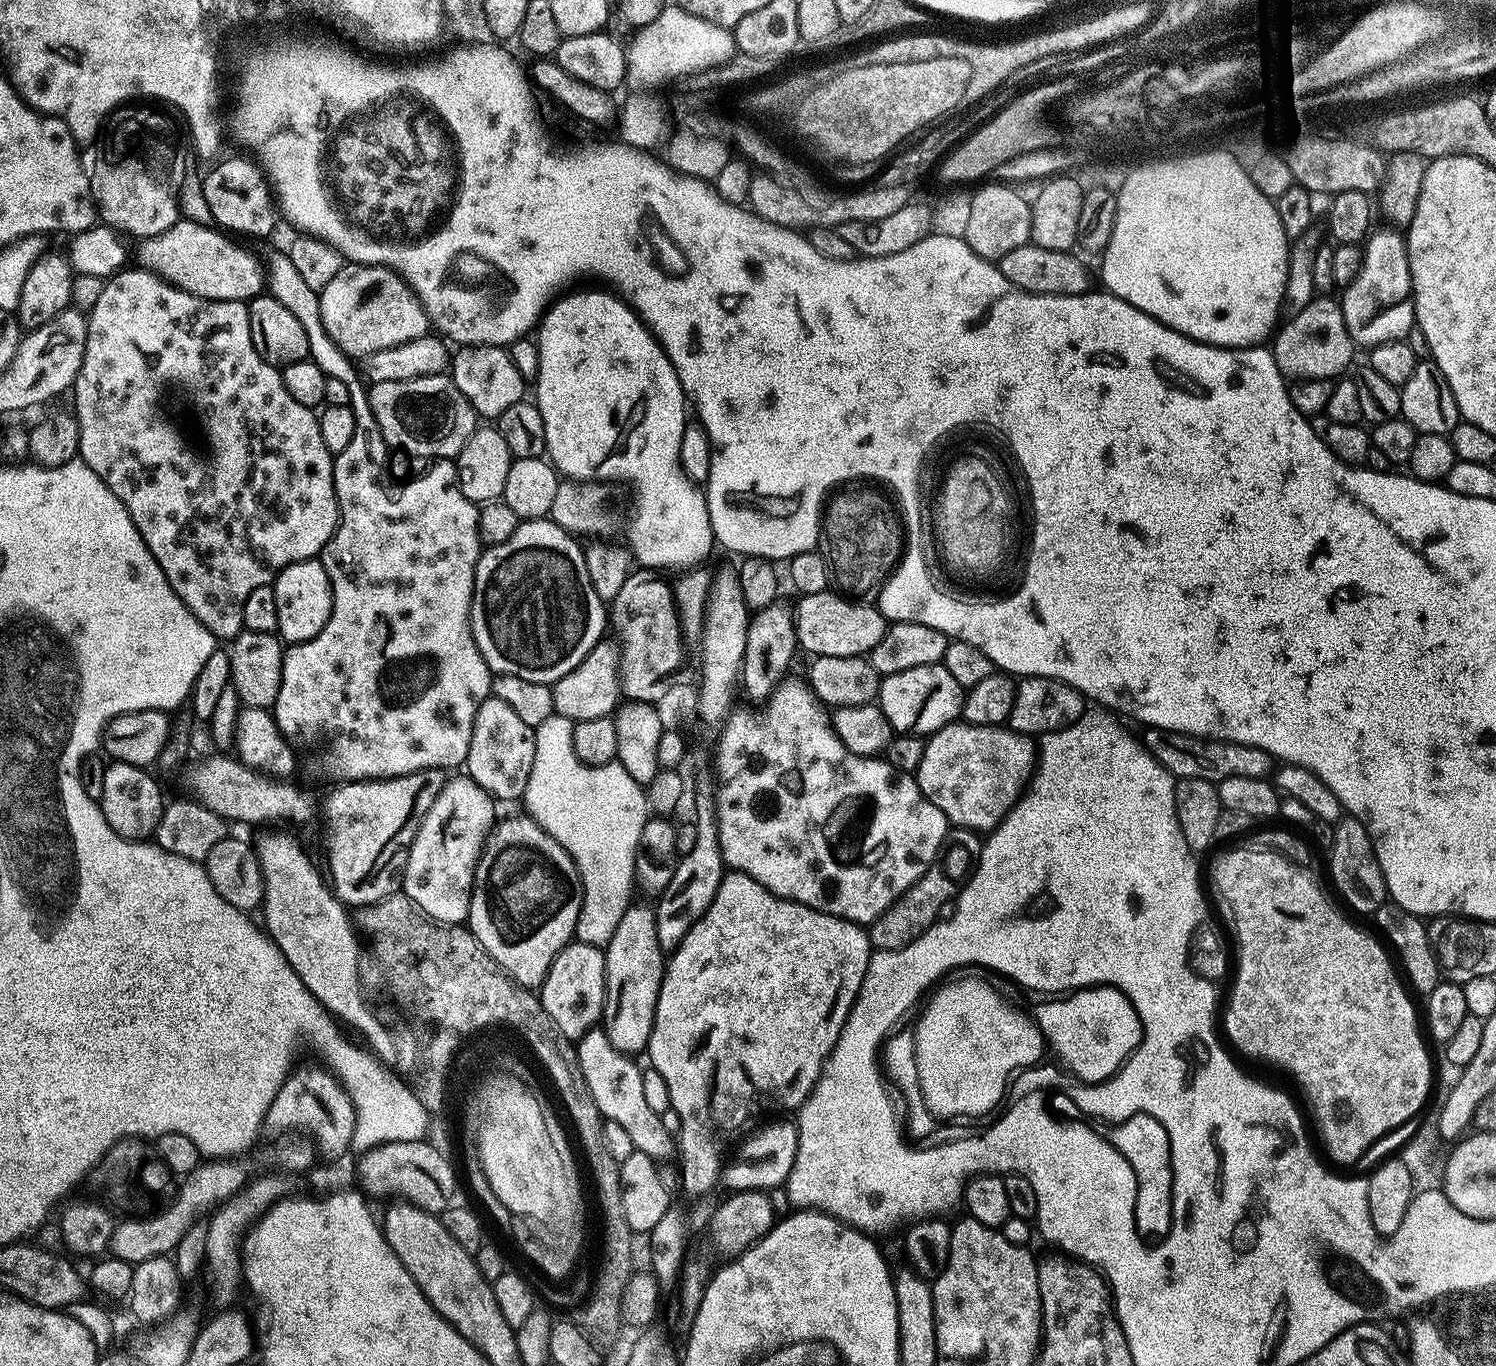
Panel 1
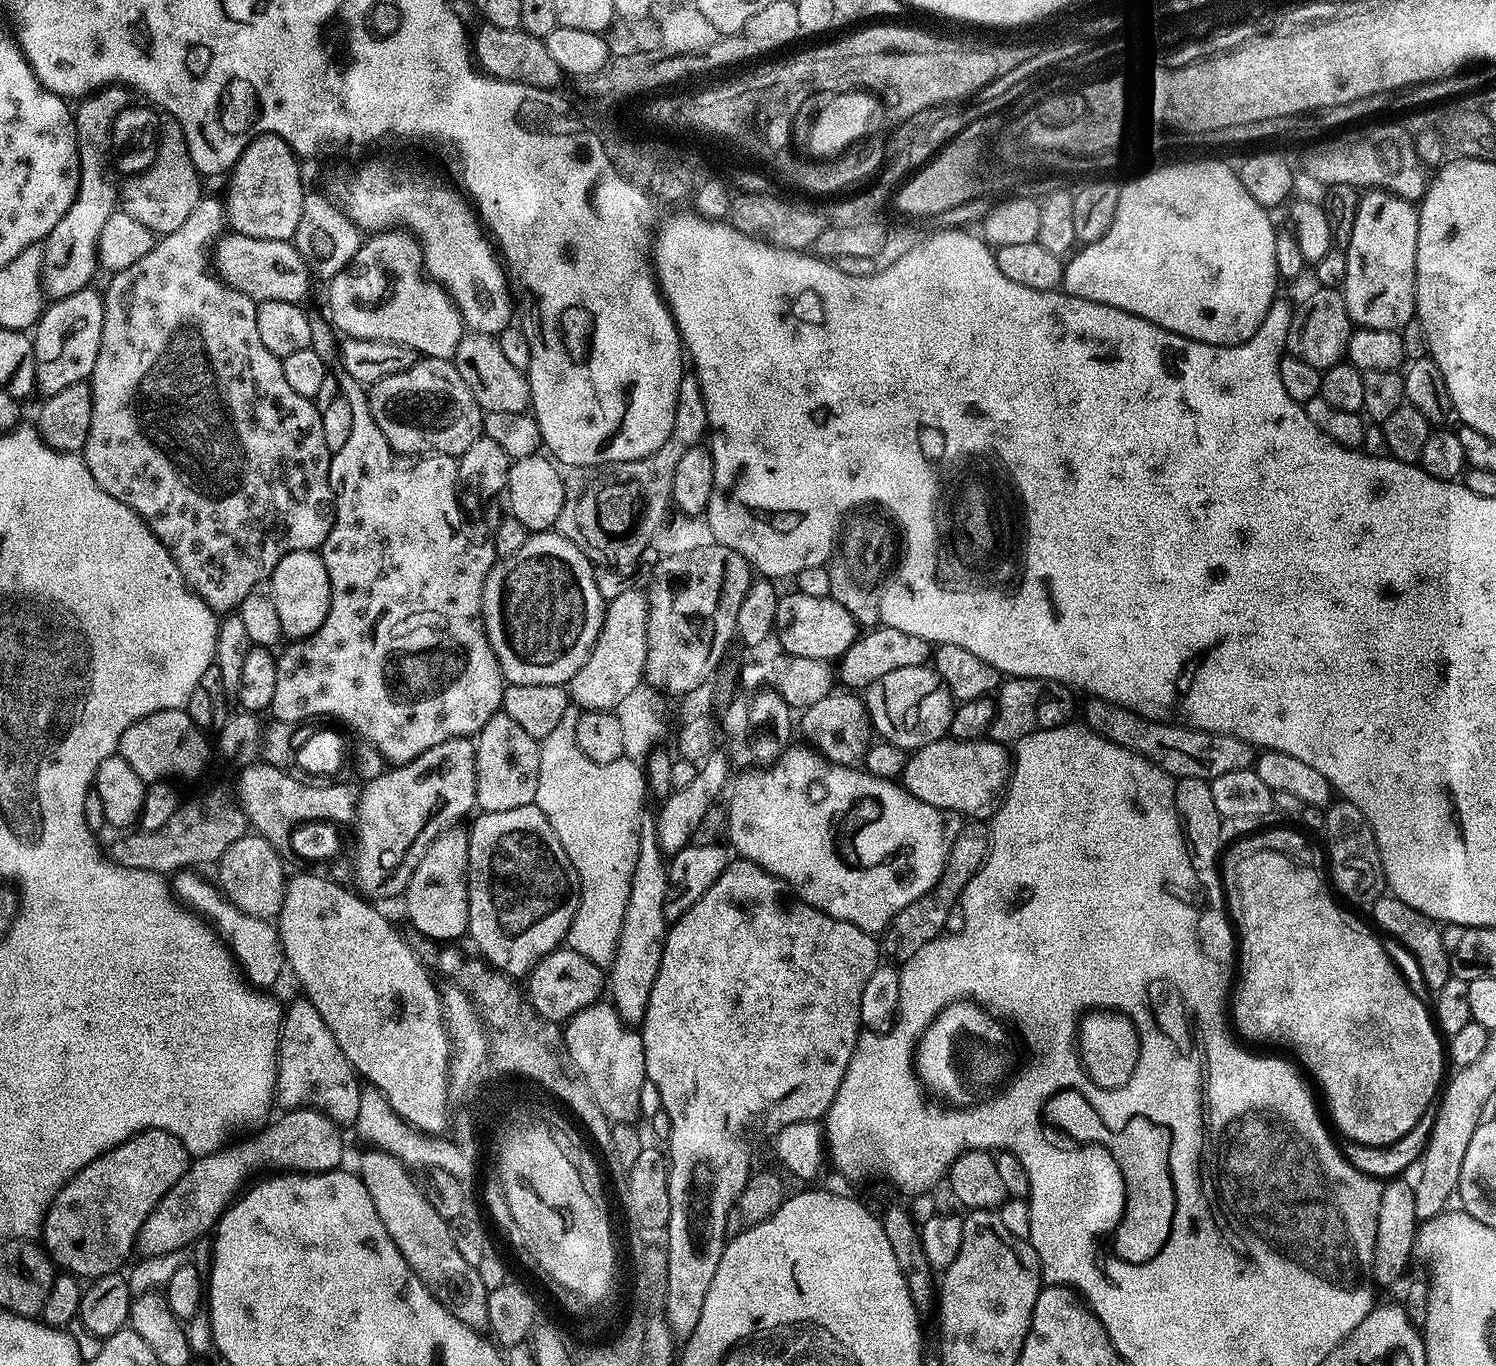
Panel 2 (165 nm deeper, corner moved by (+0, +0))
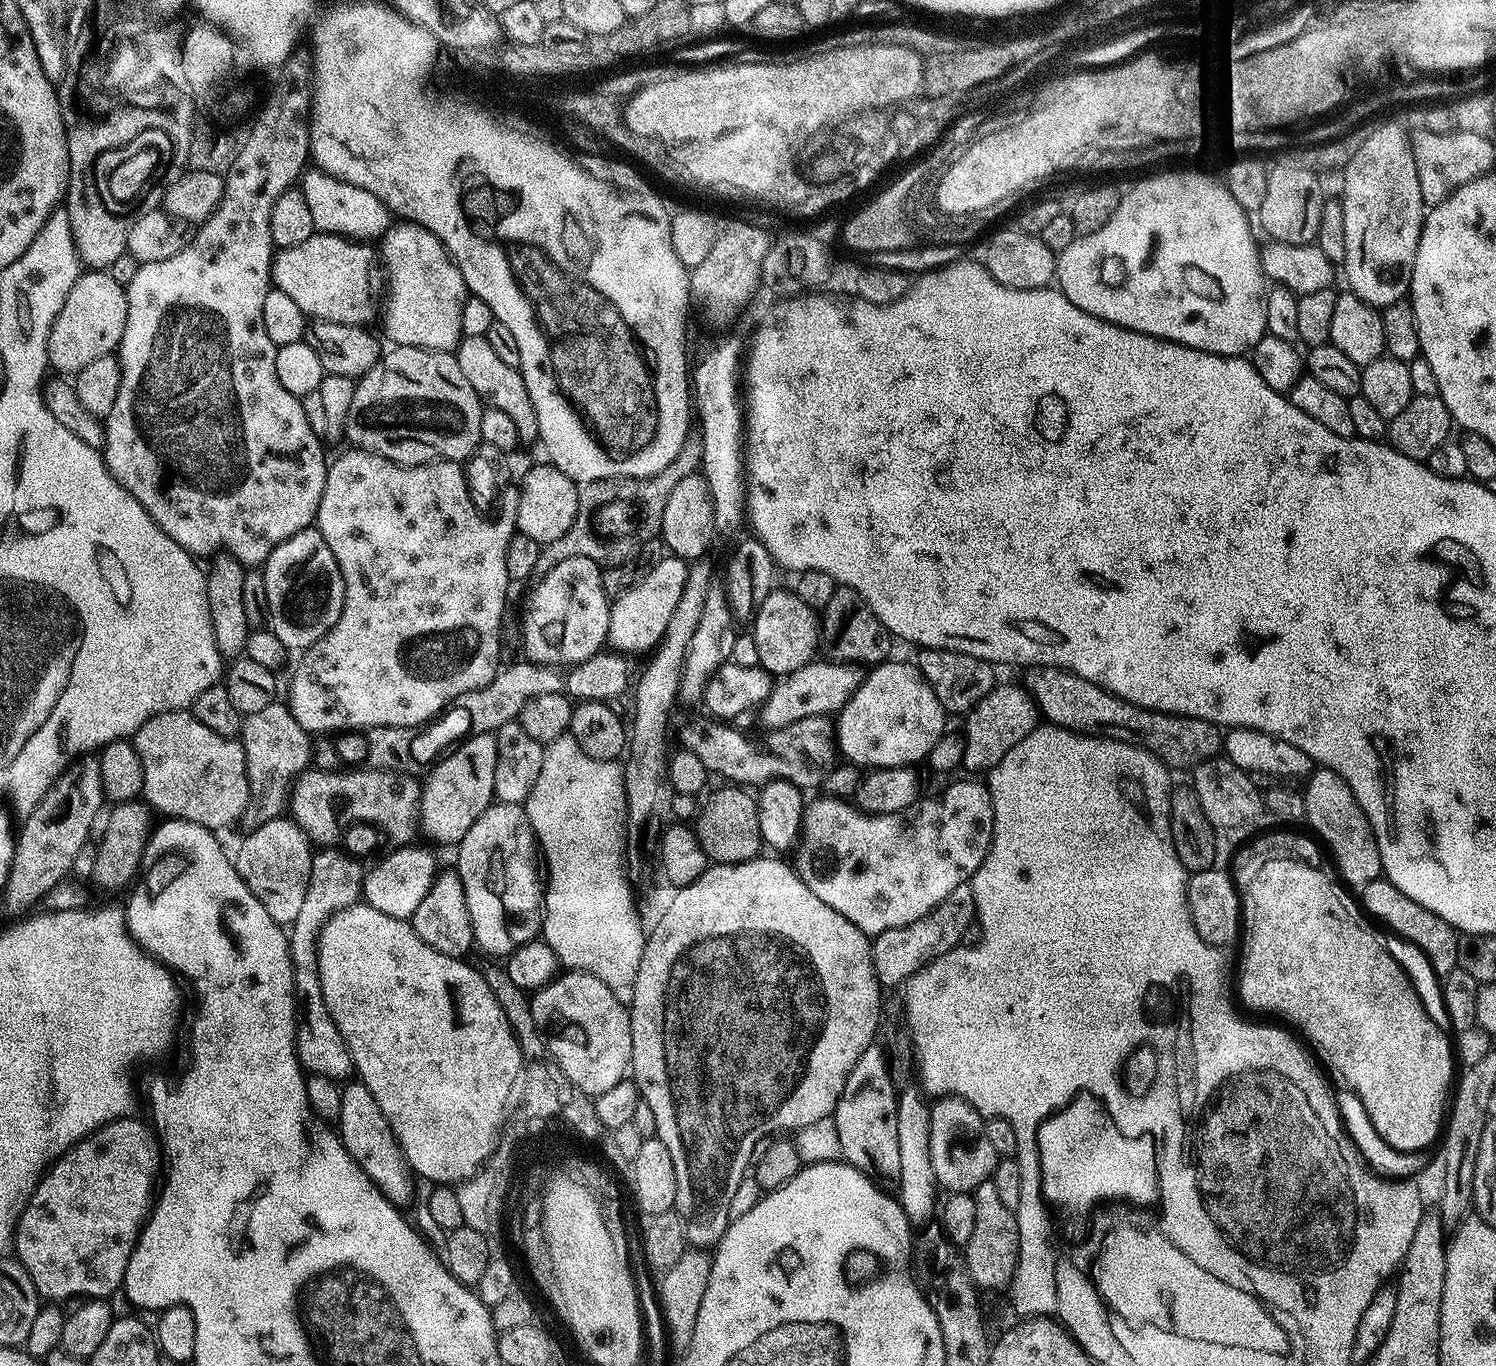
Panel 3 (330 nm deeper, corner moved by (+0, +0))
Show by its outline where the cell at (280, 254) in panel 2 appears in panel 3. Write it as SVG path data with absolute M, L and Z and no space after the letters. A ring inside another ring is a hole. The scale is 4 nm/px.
M314 234L293 248L280 248L273 255L270 280L282 294L294 298L305 316L313 321L329 320L363 325L368 316L368 266L371 247L340 236Z

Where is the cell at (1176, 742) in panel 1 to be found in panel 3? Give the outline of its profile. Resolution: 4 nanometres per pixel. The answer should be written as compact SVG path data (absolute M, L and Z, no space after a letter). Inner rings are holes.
M1037 667L1028 676L1027 687L1036 699L1036 706L1040 709L1040 715L1049 724L1057 724L1059 728L1065 728L1071 732L1080 732L1083 736L1105 736L1107 740L1121 740L1127 744L1133 744L1135 748L1145 748L1150 754L1154 754L1169 769L1191 769L1197 764L1203 764L1205 760L1213 759L1222 748L1222 732L1217 725L1205 720L1195 720L1189 716L1171 716L1168 712L1152 712L1148 708L1139 708L1137 704L1126 702L1114 694L1110 694L1105 688L1100 688L1094 682L1090 682L1081 676L1075 676L1066 668Z

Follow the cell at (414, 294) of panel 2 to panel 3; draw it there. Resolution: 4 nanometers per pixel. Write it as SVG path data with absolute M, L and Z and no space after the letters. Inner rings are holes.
M396 223L379 241L380 252L384 255L384 272L388 275L383 335L388 335L393 345L405 348L432 348L435 352L455 349L462 339L460 327L466 310L464 296L469 295L460 267L433 232L421 224Z

